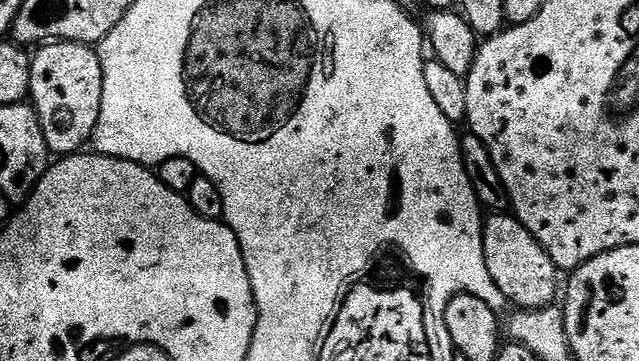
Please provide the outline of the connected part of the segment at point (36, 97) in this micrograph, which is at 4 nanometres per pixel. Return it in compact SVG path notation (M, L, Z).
M49 41L39 48L37 55L31 56L32 72L28 93L30 106L36 111L40 128L49 152L56 157L71 157L81 150L85 142L96 132L96 122L102 105L102 73L100 56L91 46L82 43Z

